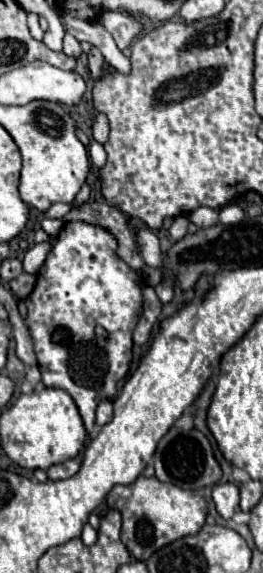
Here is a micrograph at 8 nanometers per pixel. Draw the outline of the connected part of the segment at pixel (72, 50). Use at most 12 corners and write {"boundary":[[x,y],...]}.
{"boundary":[[72,35],[64,37],[64,53],[78,59],[80,43]]}

